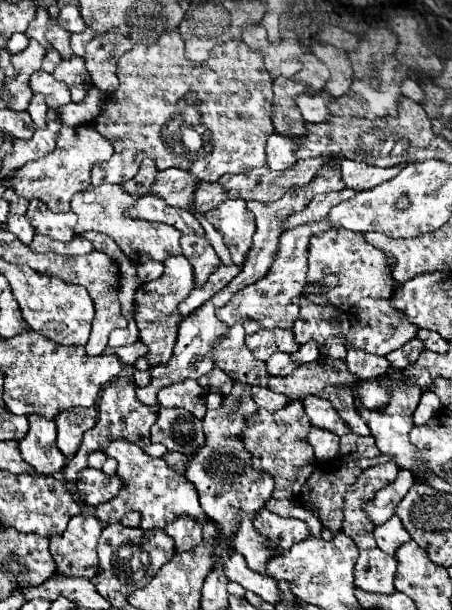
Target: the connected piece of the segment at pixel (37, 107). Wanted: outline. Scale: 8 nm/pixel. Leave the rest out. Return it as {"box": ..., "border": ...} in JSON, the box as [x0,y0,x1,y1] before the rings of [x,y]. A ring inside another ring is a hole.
{"box":[28,93,48,127],"border":[[[36,93],[30,101],[30,107],[28,107],[28,113],[32,117],[32,121],[36,123],[36,127],[46,127],[46,113],[48,113],[48,107],[46,107],[46,101],[44,101],[44,95],[42,93]]]}

